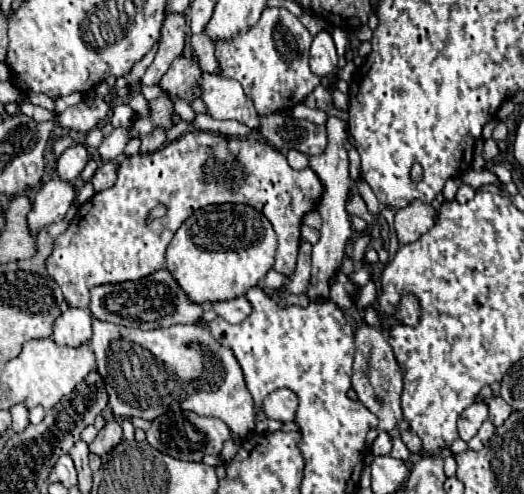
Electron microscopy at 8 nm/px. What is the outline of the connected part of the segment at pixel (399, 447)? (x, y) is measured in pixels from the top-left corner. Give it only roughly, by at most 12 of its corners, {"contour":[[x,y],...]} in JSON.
{"contour":[[400,436],[392,440],[394,458],[408,460],[410,452]]}

